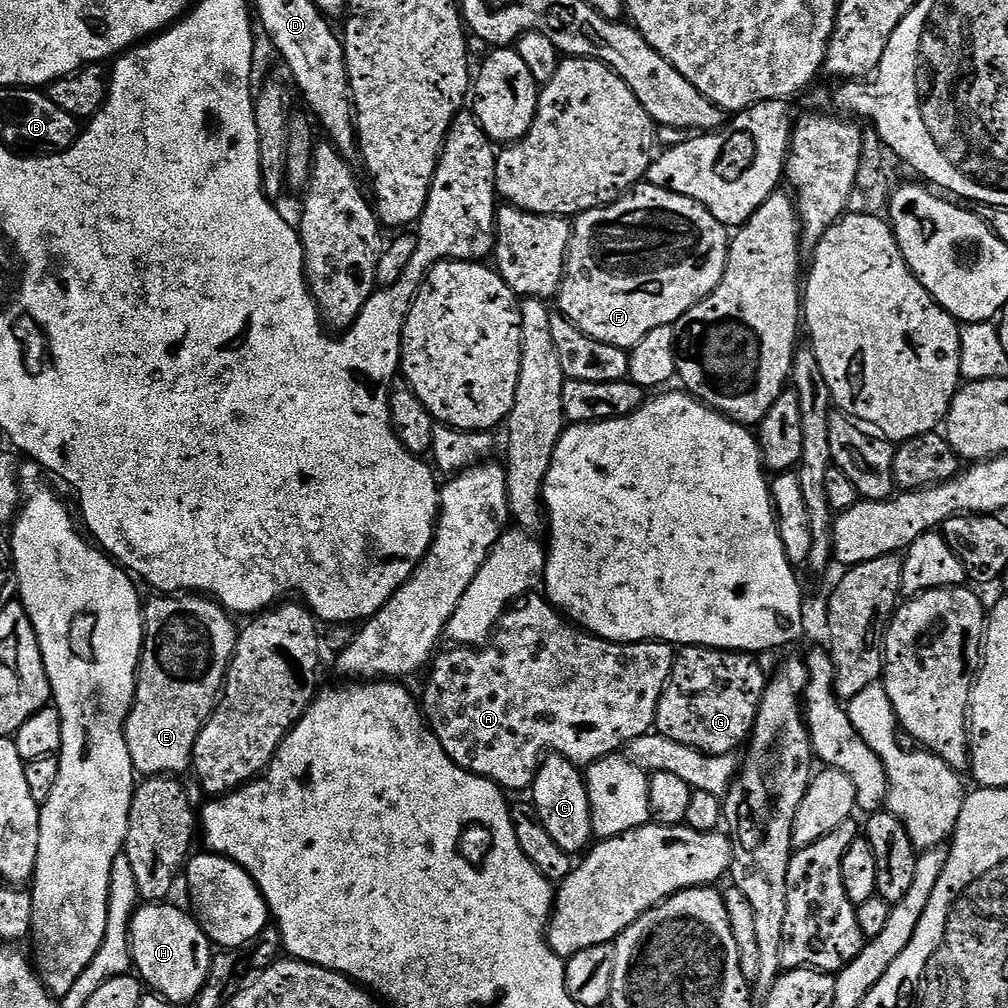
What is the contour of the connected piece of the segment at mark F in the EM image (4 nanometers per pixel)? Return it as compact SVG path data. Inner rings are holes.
M641 182L603 208L575 217L558 293L559 315L598 342L631 350L650 330L675 325L720 285L729 243L729 229L720 224L706 206L694 202L694 198Z

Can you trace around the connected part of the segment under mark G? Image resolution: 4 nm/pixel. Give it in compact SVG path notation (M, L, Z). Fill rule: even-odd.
M684 646L676 652L676 661L672 664L672 673L668 679L668 684L664 687L662 698L658 702L658 710L656 711L655 731L659 735L666 738L674 738L674 742L682 742L682 746L690 746L699 752L705 752L710 756L726 756L735 753L736 747L743 745L745 741L751 737L752 727L758 718L758 710L760 703L764 697L764 685L766 683L766 672L764 676L764 668L759 664L757 657L750 652L727 652L724 648L694 648Z

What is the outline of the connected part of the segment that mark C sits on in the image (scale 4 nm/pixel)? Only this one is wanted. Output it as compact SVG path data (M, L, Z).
M557 752L547 753L540 761L540 768L530 789L531 807L542 826L546 826L546 834L562 846L569 854L584 854L589 851L594 840L592 831L592 807L588 793L588 781L585 773L572 760L559 756Z

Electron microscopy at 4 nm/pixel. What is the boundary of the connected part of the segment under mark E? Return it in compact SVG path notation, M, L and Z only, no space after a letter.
M156 594L152 601L144 604L144 652L140 656L140 670L136 678L136 701L132 704L130 714L124 723L126 734L126 746L130 750L133 769L141 777L151 778L154 776L179 777L179 772L188 772L192 767L192 751L194 742L198 742L198 734L202 734L204 723L212 716L216 703L220 701L220 693L224 691L224 679L228 673L228 667L232 656L236 653L236 637L238 635L238 624L228 611L217 604L211 598L205 598L200 594Z

